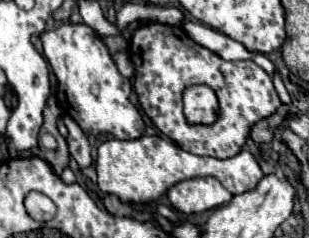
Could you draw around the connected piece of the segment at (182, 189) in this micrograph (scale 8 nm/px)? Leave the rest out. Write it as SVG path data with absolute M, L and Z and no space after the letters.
M197 177L173 185L167 197L177 211L193 215L229 203L233 195L215 177Z

